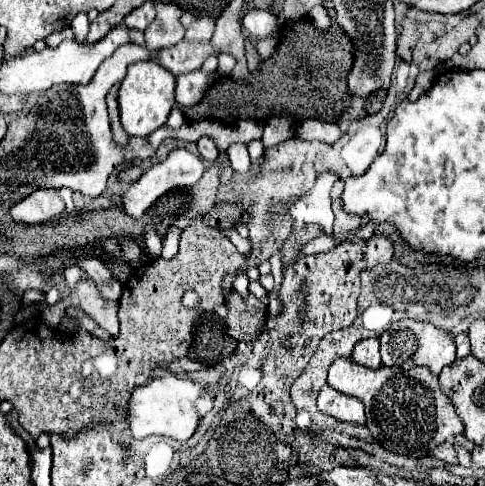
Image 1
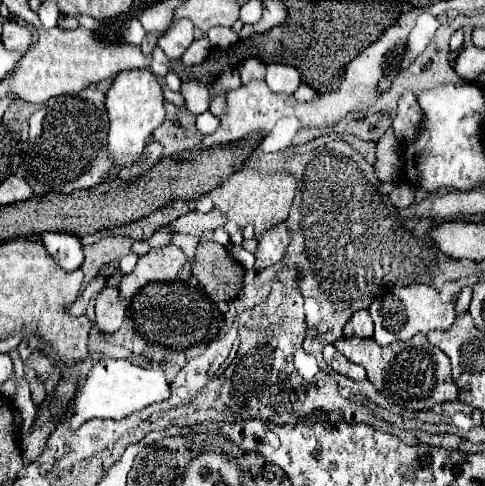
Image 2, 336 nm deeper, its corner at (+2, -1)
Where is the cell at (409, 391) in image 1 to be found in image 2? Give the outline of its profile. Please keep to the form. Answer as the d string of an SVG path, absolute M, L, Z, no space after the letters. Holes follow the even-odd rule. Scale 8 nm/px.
M417 333L407 341L393 341L385 347L365 337L341 337L335 341L335 347L349 361L363 365L367 379L389 399L389 403L399 405L405 411L431 409L439 403L457 399L449 357L439 347L431 345L423 333Z

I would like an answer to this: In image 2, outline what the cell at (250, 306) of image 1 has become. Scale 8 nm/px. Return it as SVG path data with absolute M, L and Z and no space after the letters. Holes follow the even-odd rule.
M201 241L197 245L191 271L215 303L227 303L235 299L243 287L243 265L215 241Z

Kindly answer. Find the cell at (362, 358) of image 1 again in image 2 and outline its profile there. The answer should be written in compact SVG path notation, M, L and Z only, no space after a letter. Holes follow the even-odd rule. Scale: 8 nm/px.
M367 309L357 311L343 327L343 335L357 335L357 337L373 337L373 319Z

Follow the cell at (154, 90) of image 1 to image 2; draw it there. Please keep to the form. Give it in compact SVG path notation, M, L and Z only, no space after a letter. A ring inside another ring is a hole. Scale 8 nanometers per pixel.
M149 69L123 71L115 77L113 85L109 87L109 91L105 95L105 109L107 109L107 117L109 117L105 149L113 163L113 173L117 173L121 167L129 167L139 161L153 131L165 119L161 85Z

